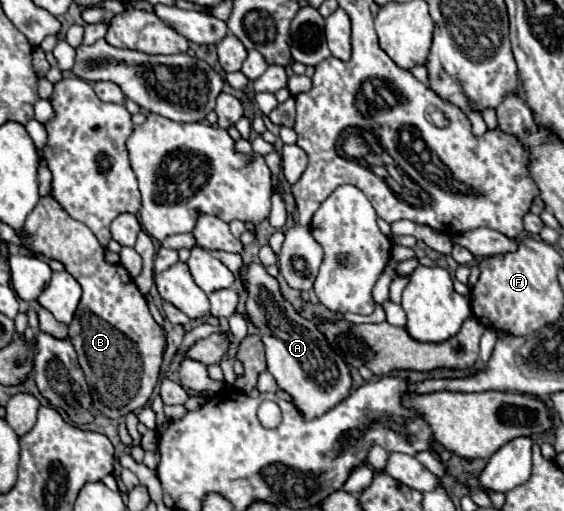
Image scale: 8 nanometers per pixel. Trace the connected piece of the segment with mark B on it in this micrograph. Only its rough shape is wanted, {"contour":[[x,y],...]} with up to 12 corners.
{"contour":[[54,197],[20,241],[82,287],[70,343],[94,411],[142,409],[166,341],[120,263]]}

